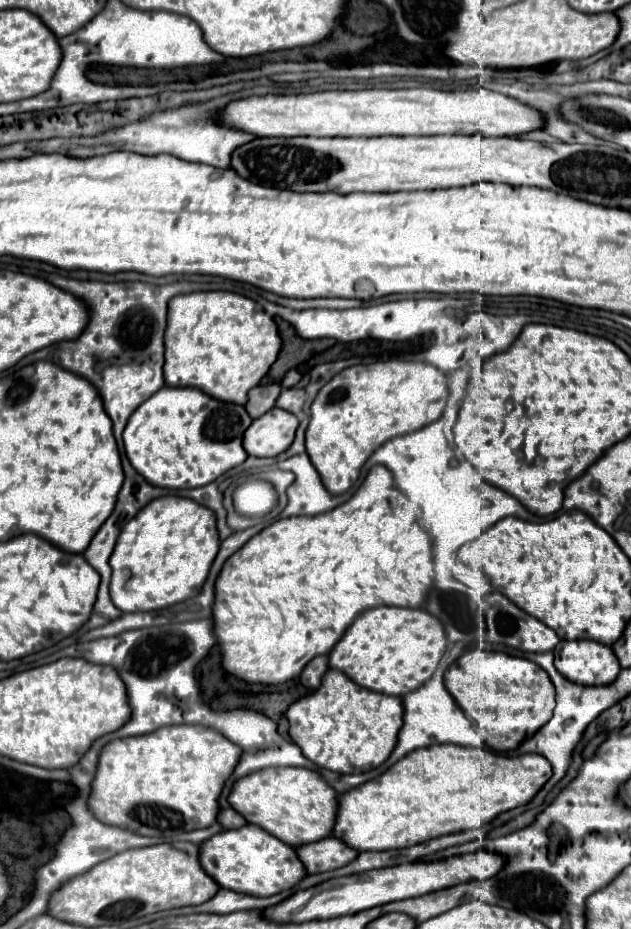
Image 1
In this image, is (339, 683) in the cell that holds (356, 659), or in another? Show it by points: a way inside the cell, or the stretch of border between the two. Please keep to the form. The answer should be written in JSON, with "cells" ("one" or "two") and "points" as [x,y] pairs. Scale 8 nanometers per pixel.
{"cells":"two","points":[[329,668],[340,670],[350,680],[356,682],[358,686],[368,690],[389,694],[390,696],[403,697]]}

